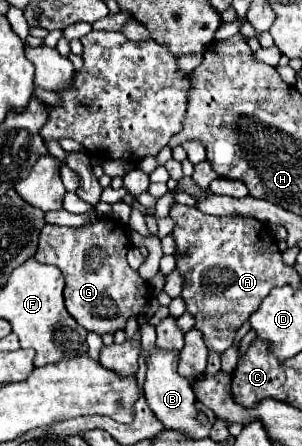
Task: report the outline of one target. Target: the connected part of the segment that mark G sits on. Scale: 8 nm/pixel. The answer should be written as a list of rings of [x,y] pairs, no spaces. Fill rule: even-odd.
[[[97,218],[95,222],[89,222],[81,228],[69,228],[69,226],[55,226],[45,224],[39,234],[39,246],[35,252],[35,260],[43,264],[55,264],[63,276],[65,276],[65,306],[69,314],[89,332],[97,334],[115,334],[117,330],[125,328],[125,322],[129,316],[137,316],[139,310],[149,302],[151,292],[147,282],[139,276],[137,270],[131,270],[127,264],[127,252],[129,252],[129,236],[123,222],[113,218]]]

